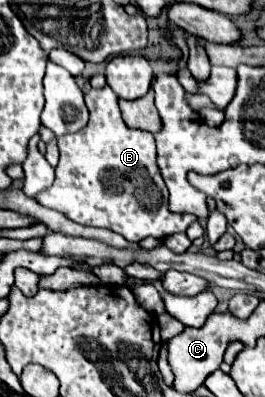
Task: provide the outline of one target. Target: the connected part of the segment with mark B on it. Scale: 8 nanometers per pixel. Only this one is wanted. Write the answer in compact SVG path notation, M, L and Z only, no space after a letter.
M106 85L102 89L92 89L84 95L88 111L90 111L90 121L86 129L66 135L58 139L58 149L60 149L60 161L56 165L56 179L54 185L46 191L42 191L36 199L48 209L64 213L68 219L88 225L88 227L104 227L110 231L120 233L128 241L140 241L144 237L156 237L164 239L172 233L186 231L190 223L196 221L194 215L182 215L182 213L170 213L166 205L166 185L162 181L162 175L158 173L158 163L156 163L156 141L152 133L146 133L142 129L130 129L122 121L122 113L118 107L118 97L116 93Z

